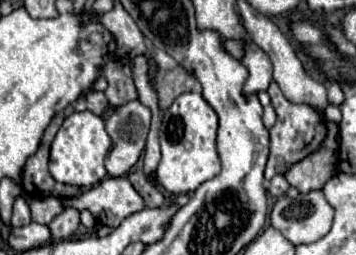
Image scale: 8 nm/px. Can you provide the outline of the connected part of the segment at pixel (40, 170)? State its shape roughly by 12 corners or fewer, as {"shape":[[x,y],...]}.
{"shape":[[63,123],[45,129],[37,153],[23,167],[21,187],[31,197],[73,197],[79,187],[57,185],[47,169],[49,147]]}

